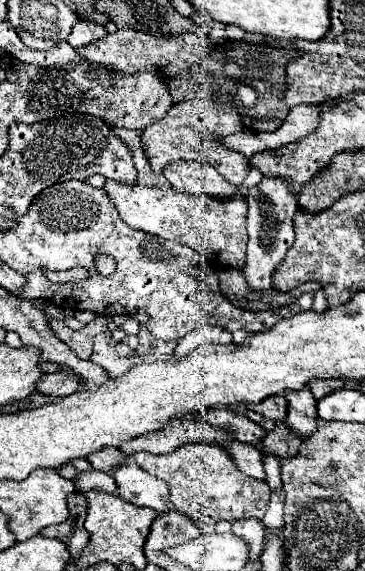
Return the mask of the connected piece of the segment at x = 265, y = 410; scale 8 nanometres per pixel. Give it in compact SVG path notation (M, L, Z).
M271 395L271 397L267 397L259 403L247 403L245 407L253 409L253 411L257 411L257 413L261 413L261 415L273 419L273 421L283 419L285 413L287 413L287 401L281 395Z

